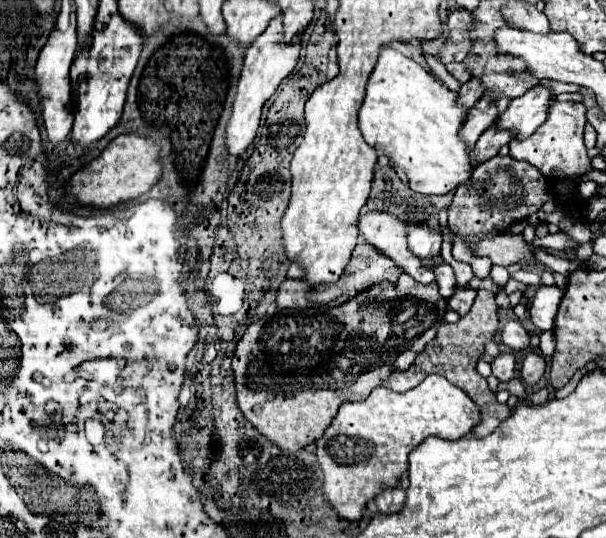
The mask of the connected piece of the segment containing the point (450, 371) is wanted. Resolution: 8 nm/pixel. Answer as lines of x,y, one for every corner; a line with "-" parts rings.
478,290
472,310
464,318
460,318
458,324
442,322
438,326
438,336
426,346
426,350
414,360
414,364
406,372
394,372
384,384
388,388
392,388
394,392
406,392
406,390
418,386
428,374
446,376
452,384
462,388
478,404
478,408
482,412
482,422
472,432
478,436
488,436
490,432
494,432
494,428
500,422
504,422
510,416
510,408
496,400
494,392
488,388
486,378
482,378
476,372
476,364
478,364
480,356
484,354
484,344
498,334
498,326
500,326
500,322
498,322
498,306
494,302
494,294
488,290

